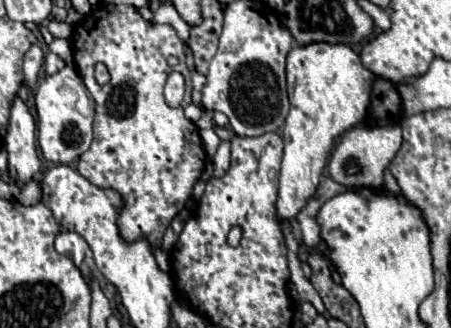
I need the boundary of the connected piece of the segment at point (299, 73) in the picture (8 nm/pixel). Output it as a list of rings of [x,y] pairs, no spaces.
[[[314,43],[294,47],[288,53],[286,81],[291,106],[282,133],[284,152],[276,203],[278,221],[292,221],[298,209],[314,197],[336,137],[366,117],[374,75],[364,69],[352,47]]]

